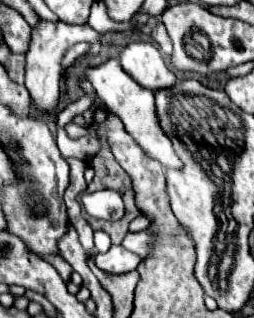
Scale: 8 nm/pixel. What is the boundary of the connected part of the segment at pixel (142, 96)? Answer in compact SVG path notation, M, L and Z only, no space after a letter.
M117 58L101 64L99 68L89 68L87 76L89 76L89 82L93 84L93 88L97 90L97 94L101 96L101 100L123 122L127 134L131 134L131 138L137 142L137 146L141 146L143 154L147 158L161 162L163 168L181 170L181 160L177 158L177 154L169 142L169 136L165 134L165 130L161 130L161 124L157 122L157 106L155 106L155 94L153 92L139 86L129 74L125 74Z

